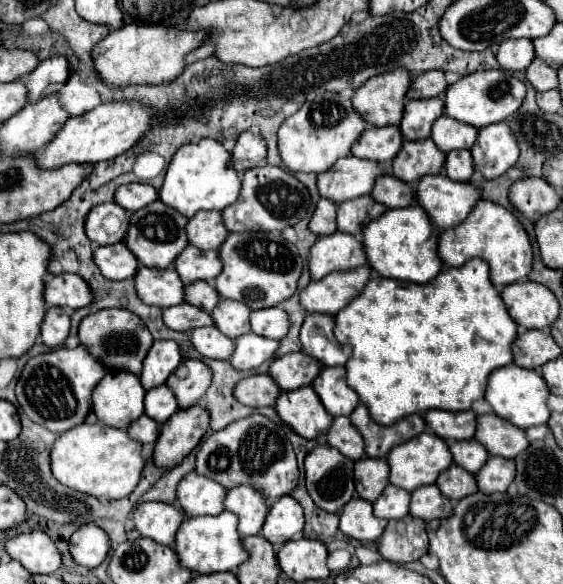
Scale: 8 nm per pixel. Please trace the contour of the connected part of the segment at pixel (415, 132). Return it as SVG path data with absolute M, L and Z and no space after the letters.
M442 97L422 99L422 101L406 101L404 117L400 121L402 135L408 141L428 139L432 131L432 123L444 115Z

